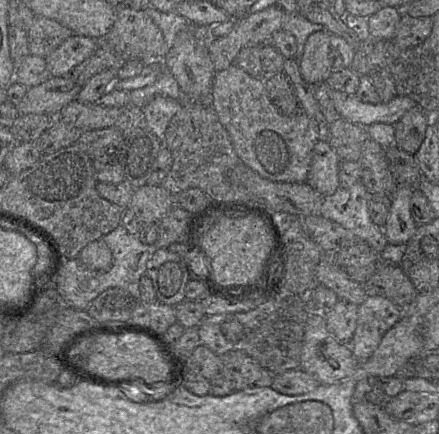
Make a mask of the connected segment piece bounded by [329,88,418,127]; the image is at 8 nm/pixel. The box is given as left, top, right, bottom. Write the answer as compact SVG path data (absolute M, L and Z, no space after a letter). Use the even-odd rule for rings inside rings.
M329 88L329 97L338 116L362 127L375 123L394 125L407 111L418 107L412 99L402 95L396 95L388 102L367 103L355 95Z

